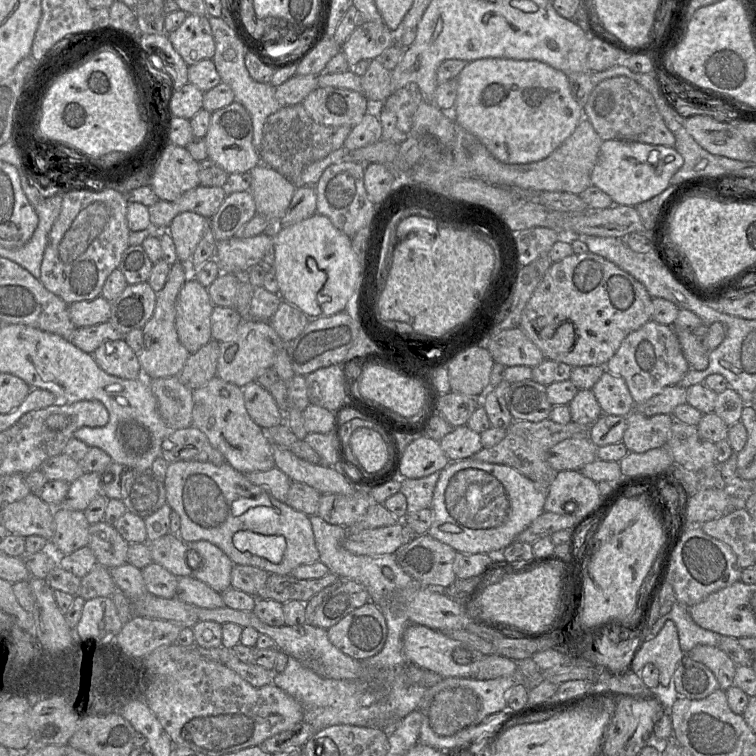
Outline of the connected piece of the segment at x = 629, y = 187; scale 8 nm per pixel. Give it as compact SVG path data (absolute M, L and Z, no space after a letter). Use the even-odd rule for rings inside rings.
M603 140L591 173L591 184L608 194L614 205L636 206L662 193L683 161L674 147L631 140Z

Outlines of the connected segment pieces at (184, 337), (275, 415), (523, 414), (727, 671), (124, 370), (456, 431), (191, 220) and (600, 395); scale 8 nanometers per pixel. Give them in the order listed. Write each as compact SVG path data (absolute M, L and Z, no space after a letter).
M194 278L188 279L177 297L176 329L181 344L190 354L212 340L213 309L207 288Z
M256 382L242 387L246 410L262 429L284 423L284 413L276 405L271 393Z
M532 379L510 384L507 407L514 421L539 422L549 418L553 406L548 401L546 387Z
M697 645L687 656L712 671L719 683L719 689L726 691L733 686L736 666L717 646Z
M124 339L104 342L92 356L97 365L109 375L129 380L143 376L137 354Z
M467 425L454 427L439 443L450 461L470 457L483 448L480 434L471 430Z
M192 212L180 213L171 221L168 233L173 240L178 262L189 266L197 245L208 231L208 221Z
M604 367L604 373L591 390L603 414L627 417L632 412L634 401L620 375L614 375Z

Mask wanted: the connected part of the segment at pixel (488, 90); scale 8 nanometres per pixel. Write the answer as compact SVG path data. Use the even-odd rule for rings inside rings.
M485 58L469 62L456 77L458 91L451 111L454 121L475 135L504 164L538 162L554 152L584 118L583 107L571 93L568 77L537 60Z

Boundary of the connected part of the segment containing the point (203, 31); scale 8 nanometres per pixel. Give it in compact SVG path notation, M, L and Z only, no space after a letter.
M207 12L206 15L188 14L182 24L167 35L187 66L214 55L215 43L207 17L210 17Z

